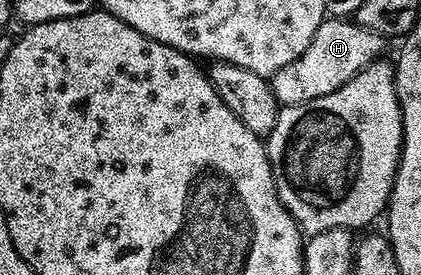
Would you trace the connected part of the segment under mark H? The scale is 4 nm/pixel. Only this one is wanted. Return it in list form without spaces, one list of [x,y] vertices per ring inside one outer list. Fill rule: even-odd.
[[[323,19],[308,50],[304,50],[304,54],[300,54],[296,62],[290,62],[288,66],[284,66],[284,70],[273,76],[270,89],[276,94],[279,105],[311,104],[316,98],[332,94],[340,85],[348,83],[360,70],[379,59],[383,55],[382,44],[383,37],[359,27],[349,19]]]

